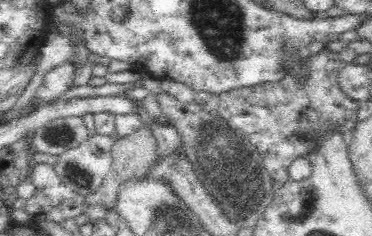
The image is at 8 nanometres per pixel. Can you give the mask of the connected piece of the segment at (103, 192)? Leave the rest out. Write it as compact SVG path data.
M141 122L140 127L135 132L129 133L124 137L118 137L112 144L111 166L105 175L100 189L86 196L86 205L102 204L108 208L114 208L116 205L117 188L124 181L130 178L139 178L146 176L146 173L160 161L158 142L152 132L152 124Z

